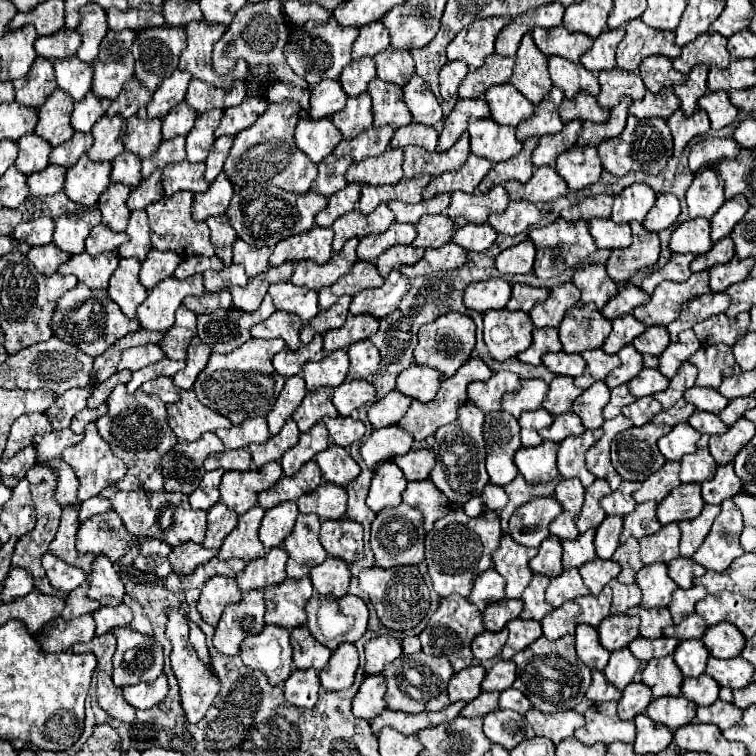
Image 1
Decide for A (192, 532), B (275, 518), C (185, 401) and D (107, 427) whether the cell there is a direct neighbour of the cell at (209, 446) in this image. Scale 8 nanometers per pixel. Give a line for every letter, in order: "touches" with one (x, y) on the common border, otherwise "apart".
A: touches (176, 492)
B: apart
C: touches (197, 437)
D: touches (161, 465)

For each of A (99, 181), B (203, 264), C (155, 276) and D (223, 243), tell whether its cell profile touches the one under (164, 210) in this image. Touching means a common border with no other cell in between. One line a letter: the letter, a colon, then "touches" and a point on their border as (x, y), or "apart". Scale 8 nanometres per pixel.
A: apart
B: touches (200, 255)
C: touches (169, 250)
D: touches (210, 237)

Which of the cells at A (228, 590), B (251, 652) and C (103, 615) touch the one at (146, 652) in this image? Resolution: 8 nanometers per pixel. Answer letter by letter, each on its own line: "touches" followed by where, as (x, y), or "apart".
A: apart
B: apart
C: touches (120, 627)

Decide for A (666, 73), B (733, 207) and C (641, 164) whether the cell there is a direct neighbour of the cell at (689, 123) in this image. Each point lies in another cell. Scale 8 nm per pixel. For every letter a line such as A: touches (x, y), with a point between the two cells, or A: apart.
A: apart
B: apart
C: touches (671, 136)

